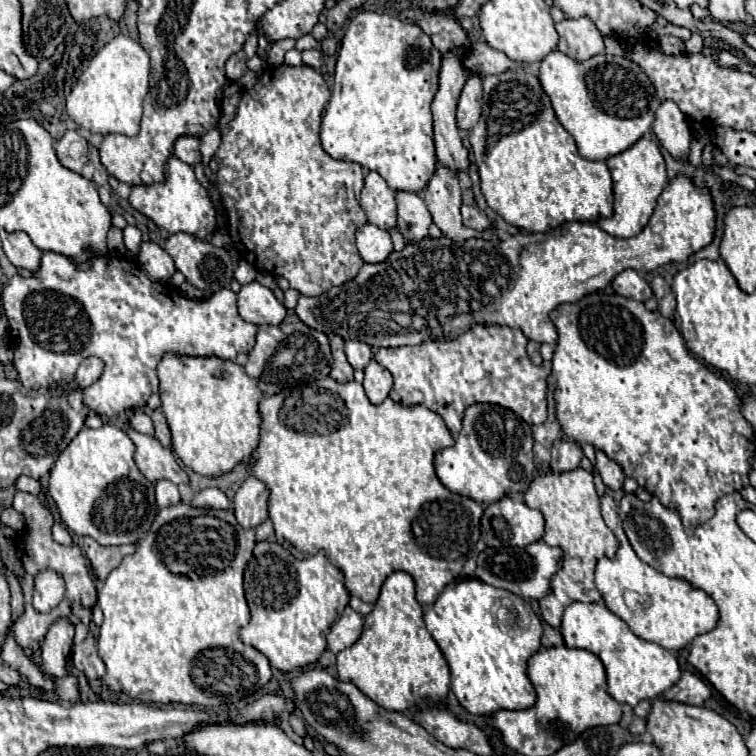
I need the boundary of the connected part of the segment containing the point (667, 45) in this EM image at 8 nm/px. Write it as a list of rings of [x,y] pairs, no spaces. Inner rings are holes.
[[[664,36],[664,38],[660,38],[660,50],[666,54],[682,54],[684,42],[676,36]]]

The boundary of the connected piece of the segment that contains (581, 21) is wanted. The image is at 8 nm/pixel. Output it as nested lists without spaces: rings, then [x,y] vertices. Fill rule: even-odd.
[[[566,18],[556,24],[556,32],[560,34],[558,50],[578,62],[604,52],[604,38],[590,18]]]

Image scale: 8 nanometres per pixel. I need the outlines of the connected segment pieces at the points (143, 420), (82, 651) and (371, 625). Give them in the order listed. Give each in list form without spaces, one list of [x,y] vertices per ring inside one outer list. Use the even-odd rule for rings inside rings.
[[[136,410],[136,412],[132,412],[132,416],[130,416],[130,426],[136,430],[136,432],[142,432],[142,434],[148,434],[148,436],[152,436],[154,434],[154,426],[152,426],[152,420],[150,420],[150,416],[148,414],[144,414],[142,410]]]
[[[86,636],[86,640],[82,644],[78,644],[74,648],[74,654],[72,654],[72,662],[74,666],[86,674],[88,680],[100,680],[106,672],[100,656],[98,656],[98,650],[96,650],[96,642],[92,636]]]
[[[392,572],[382,586],[380,598],[364,618],[360,640],[336,656],[337,675],[352,682],[362,694],[386,710],[412,710],[422,700],[440,704],[450,690],[450,670],[436,640],[424,626],[422,606],[414,596],[414,580],[406,572]]]

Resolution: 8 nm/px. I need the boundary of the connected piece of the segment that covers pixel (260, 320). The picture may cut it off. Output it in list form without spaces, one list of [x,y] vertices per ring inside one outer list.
[[[258,282],[244,284],[238,292],[238,314],[252,324],[282,324],[286,308],[276,300],[274,292]]]

